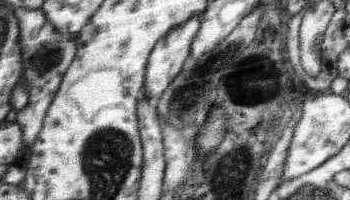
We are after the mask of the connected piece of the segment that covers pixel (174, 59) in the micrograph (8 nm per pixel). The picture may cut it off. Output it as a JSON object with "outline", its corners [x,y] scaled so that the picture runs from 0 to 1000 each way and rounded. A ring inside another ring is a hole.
{"outline":[[[543,90],[537,105],[486,150],[449,210],[429,270],[426,335],[417,350],[411,445],[400,490],[446,505],[486,410],[526,345],[543,295],[551,195],[574,120],[574,90]]]}

